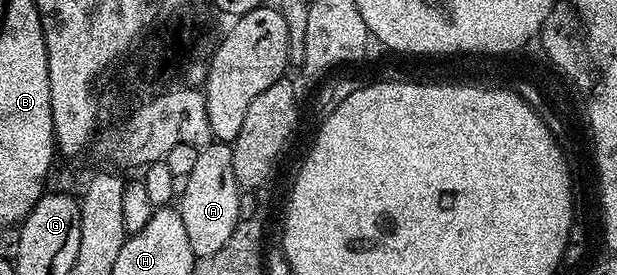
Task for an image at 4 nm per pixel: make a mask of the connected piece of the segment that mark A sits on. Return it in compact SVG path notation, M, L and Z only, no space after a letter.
M211 142L210 146L201 148L196 157L196 165L192 173L180 187L180 214L184 221L184 233L188 233L188 245L192 253L203 259L220 249L232 237L238 217L238 196L240 188L236 181L236 173L232 169L233 146L229 143Z

